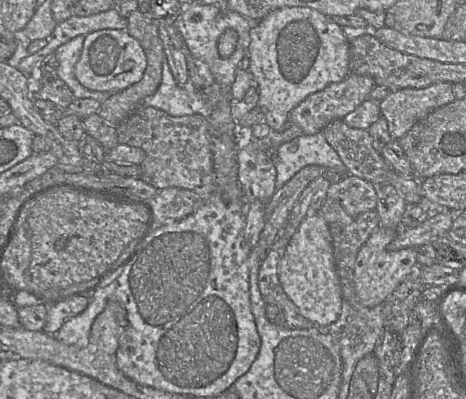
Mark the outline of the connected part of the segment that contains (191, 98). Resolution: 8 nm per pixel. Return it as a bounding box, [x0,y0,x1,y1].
[142,59,196,116]

